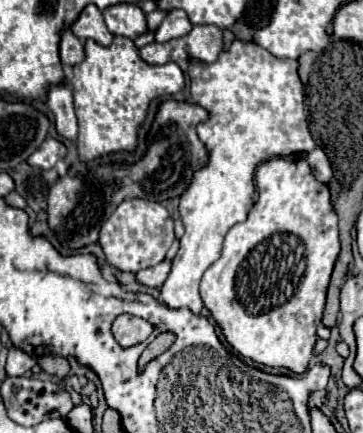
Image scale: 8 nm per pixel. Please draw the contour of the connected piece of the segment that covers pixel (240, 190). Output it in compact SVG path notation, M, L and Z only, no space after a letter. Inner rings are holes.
M234 40L232 46L228 50L222 50L218 54L218 60L212 64L190 60L188 76L192 100L208 112L208 120L196 126L198 138L208 150L208 162L204 164L204 168L192 174L188 188L180 196L180 218L184 222L186 232L180 238L180 250L172 260L172 272L160 288L160 300L170 308L190 308L192 312L200 314L200 278L208 270L208 266L220 258L222 242L228 230L246 220L248 210L254 204L256 166L274 156L290 156L300 152L308 154L312 148L316 148L316 144L308 130L308 112L304 104L304 86L298 76L298 60L276 58L256 42Z

